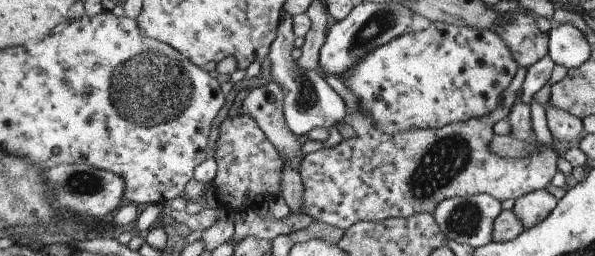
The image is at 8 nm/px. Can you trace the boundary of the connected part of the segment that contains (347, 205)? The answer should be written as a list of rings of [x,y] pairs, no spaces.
[[[517,66],[510,84],[500,94],[495,110],[483,118],[452,122],[441,128],[409,128],[395,134],[375,130],[371,118],[359,112],[359,100],[351,90],[331,74],[321,74],[343,101],[345,124],[349,124],[357,136],[341,139],[333,148],[304,155],[297,172],[303,186],[301,210],[315,220],[345,230],[359,220],[381,222],[385,218],[407,218],[419,212],[431,215],[441,200],[453,196],[485,193],[501,202],[543,189],[558,171],[557,158],[563,158],[572,147],[567,140],[563,142],[551,136],[550,144],[535,141],[535,152],[527,158],[499,158],[487,148],[495,135],[493,124],[506,118],[515,98],[521,95],[525,69]]]

